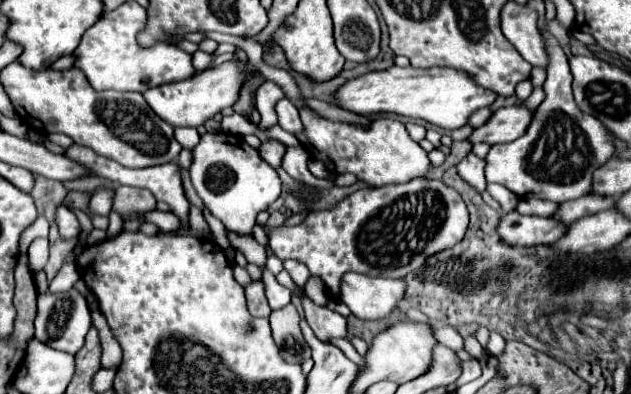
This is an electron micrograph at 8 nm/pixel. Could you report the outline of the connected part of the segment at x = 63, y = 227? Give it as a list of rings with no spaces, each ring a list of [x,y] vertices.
[[[59,205],[57,207],[57,227],[59,227],[59,233],[61,237],[77,237],[81,233],[81,227],[79,227],[79,221],[77,217],[65,207],[65,205]]]

